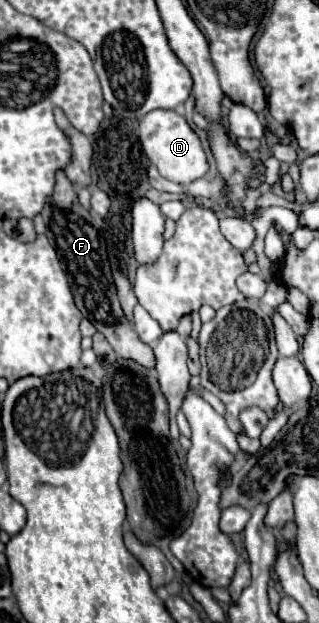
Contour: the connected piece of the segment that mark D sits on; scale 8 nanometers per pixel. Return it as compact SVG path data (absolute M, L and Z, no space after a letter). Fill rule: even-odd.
M152 110L140 120L138 136L142 142L142 148L150 162L158 168L158 172L182 186L188 186L190 182L202 178L208 172L208 158L202 148L200 136L194 132L194 128L186 122L186 118L174 110Z

